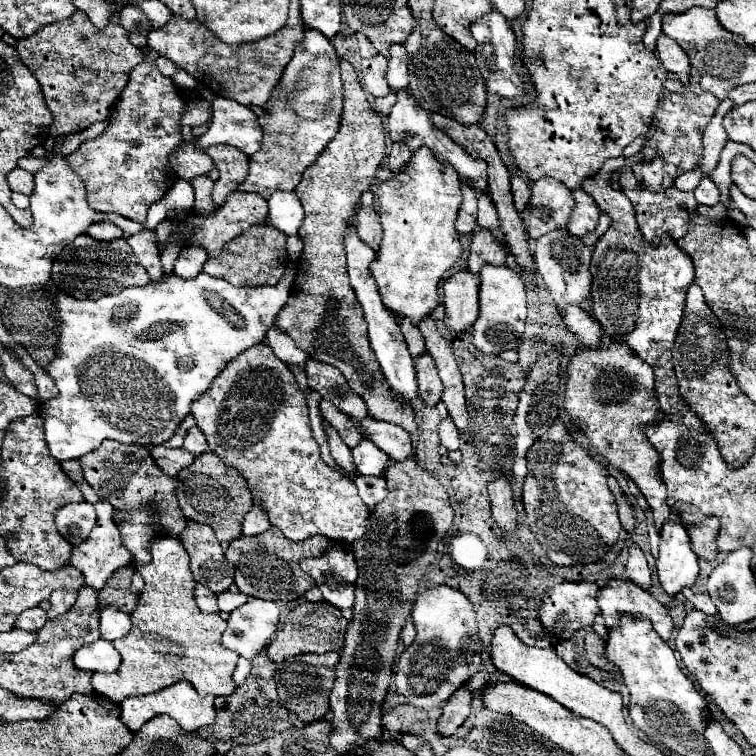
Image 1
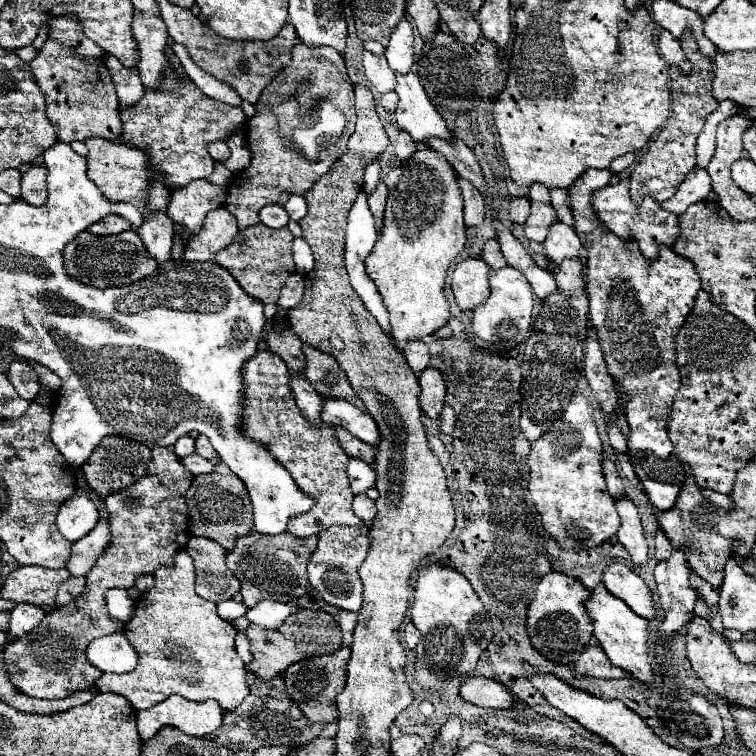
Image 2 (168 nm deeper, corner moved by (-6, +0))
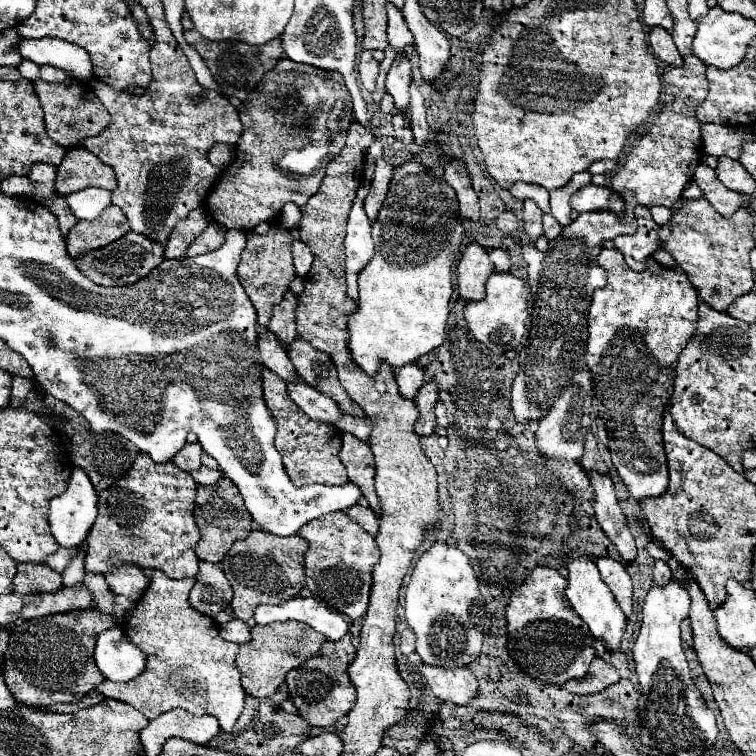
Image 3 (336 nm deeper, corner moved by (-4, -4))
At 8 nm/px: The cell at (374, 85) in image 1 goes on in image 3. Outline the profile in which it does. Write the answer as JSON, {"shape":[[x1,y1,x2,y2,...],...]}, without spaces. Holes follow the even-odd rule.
{"shape":[[361,51,357,71,359,71,359,81,361,81,361,85,363,85,369,93,373,93,373,91,375,91,375,83,377,83,377,75,379,75,379,63,373,59,371,51]]}

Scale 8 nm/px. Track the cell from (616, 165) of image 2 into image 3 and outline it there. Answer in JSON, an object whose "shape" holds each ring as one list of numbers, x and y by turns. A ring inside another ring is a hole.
{"shape":[[595,161,593,165,591,165,591,175,605,175,605,173,609,173,609,171,613,171,617,167,617,163,615,161]]}

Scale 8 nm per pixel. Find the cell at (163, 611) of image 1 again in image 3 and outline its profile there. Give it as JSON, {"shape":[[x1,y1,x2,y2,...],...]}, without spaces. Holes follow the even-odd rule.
{"shape":[[161,571,153,573,153,579,151,579,147,591,139,599,131,617,125,621,127,637,131,639,133,645,137,645,147,655,145,671,129,683,103,681,103,683,97,685,97,691,103,693,103,697,117,699,117,701,133,705,147,719,155,719,159,713,171,711,175,707,187,709,189,713,193,713,197,717,207,713,207,715,213,715,219,721,223,731,231,733,233,725,235,725,235,721,237,721,237,717,239,717,239,713,243,711,243,705,245,705,245,691,241,687,239,671,235,667,235,655,239,651,239,645,221,639,219,627,215,625,215,621,191,607,189,591,191,591,193,583,195,583,195,577,169,579]]}

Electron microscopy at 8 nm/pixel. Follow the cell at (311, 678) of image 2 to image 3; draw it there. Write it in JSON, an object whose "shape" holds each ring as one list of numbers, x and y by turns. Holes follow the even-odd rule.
{"shape":[[345,637,341,641,327,641,319,657,313,657,305,661,301,667,289,671,287,675,289,697,297,707,299,715,309,725,329,727,351,711,351,705,355,703,355,687,347,677,347,665,353,661,353,657,355,657,355,645,351,643,351,639]]}

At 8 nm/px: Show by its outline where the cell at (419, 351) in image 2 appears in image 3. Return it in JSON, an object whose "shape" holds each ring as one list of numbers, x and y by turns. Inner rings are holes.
{"shape":[[417,363,403,365,403,367,395,369,395,377,397,377,401,395,407,399,413,399,415,393,419,391,419,387,425,383,425,369,419,367]]}

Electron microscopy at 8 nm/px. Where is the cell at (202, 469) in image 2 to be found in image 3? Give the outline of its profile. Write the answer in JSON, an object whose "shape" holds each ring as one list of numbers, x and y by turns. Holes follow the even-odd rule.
{"shape":[[201,465,197,471,191,473,193,479,199,483,199,485,215,485,219,481,219,477,223,475,219,469,209,469,205,465]]}

